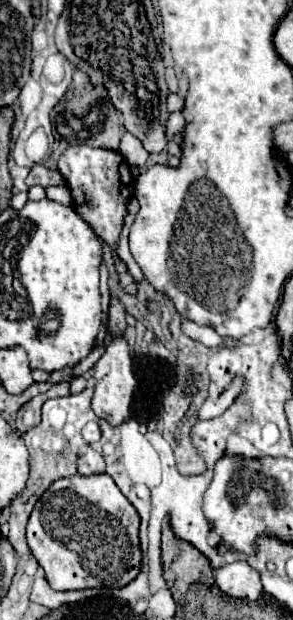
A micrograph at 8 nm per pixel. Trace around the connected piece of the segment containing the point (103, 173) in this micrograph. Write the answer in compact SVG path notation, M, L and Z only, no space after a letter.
M73 145L59 159L59 171L63 173L67 185L71 187L77 213L89 223L89 227L115 249L119 239L125 205L133 195L133 175L129 171L127 161L109 149L95 149L89 145Z

